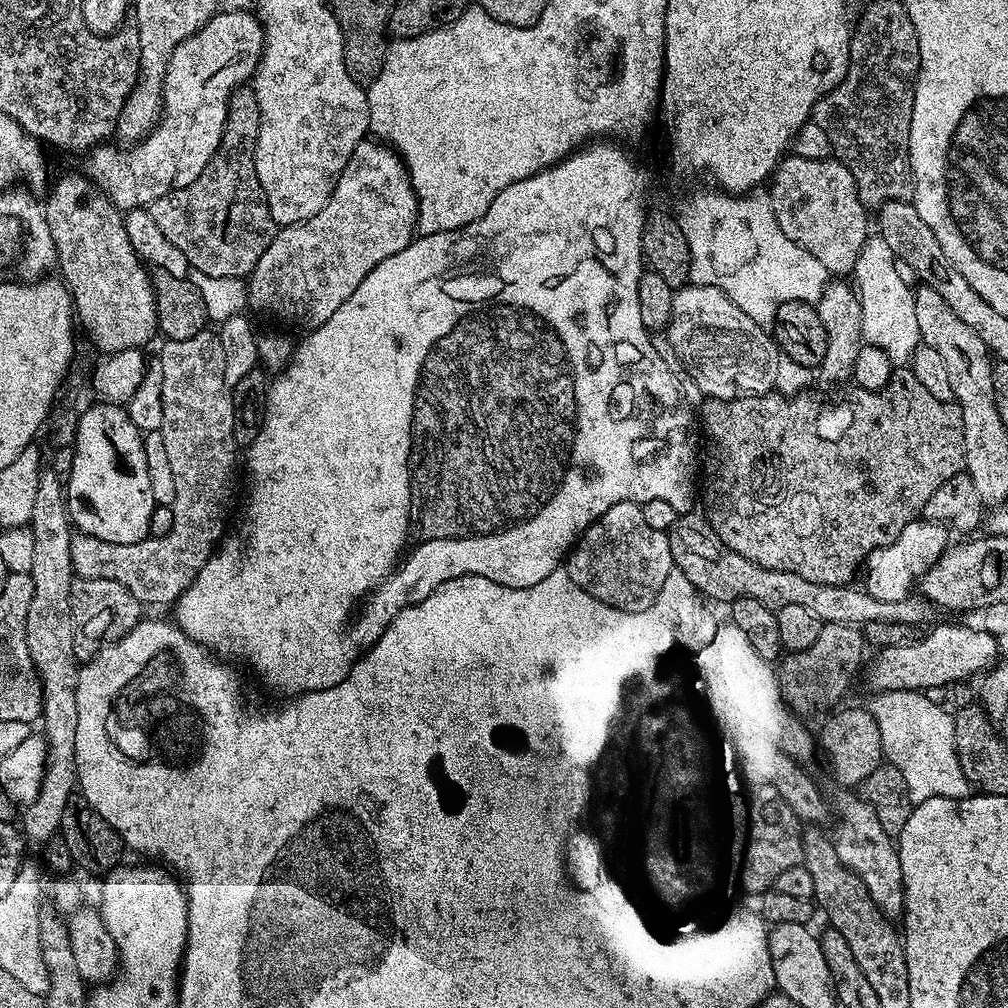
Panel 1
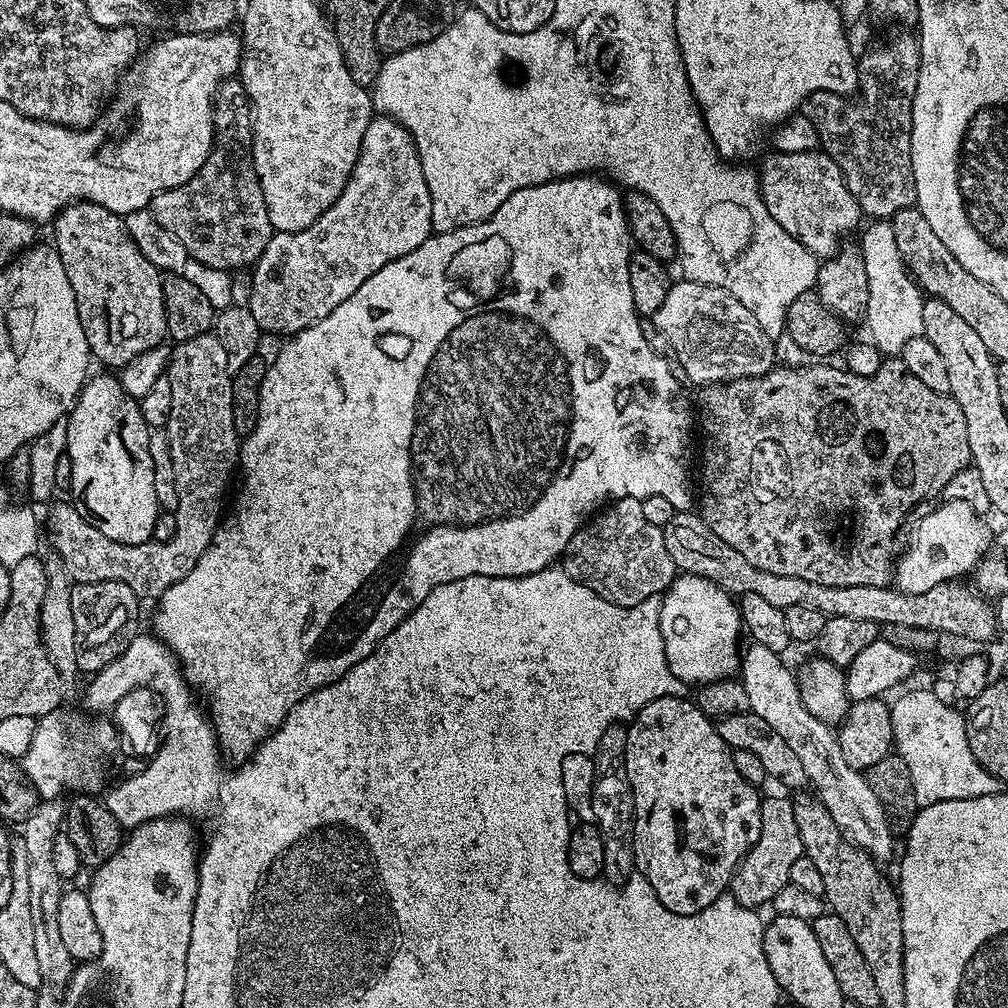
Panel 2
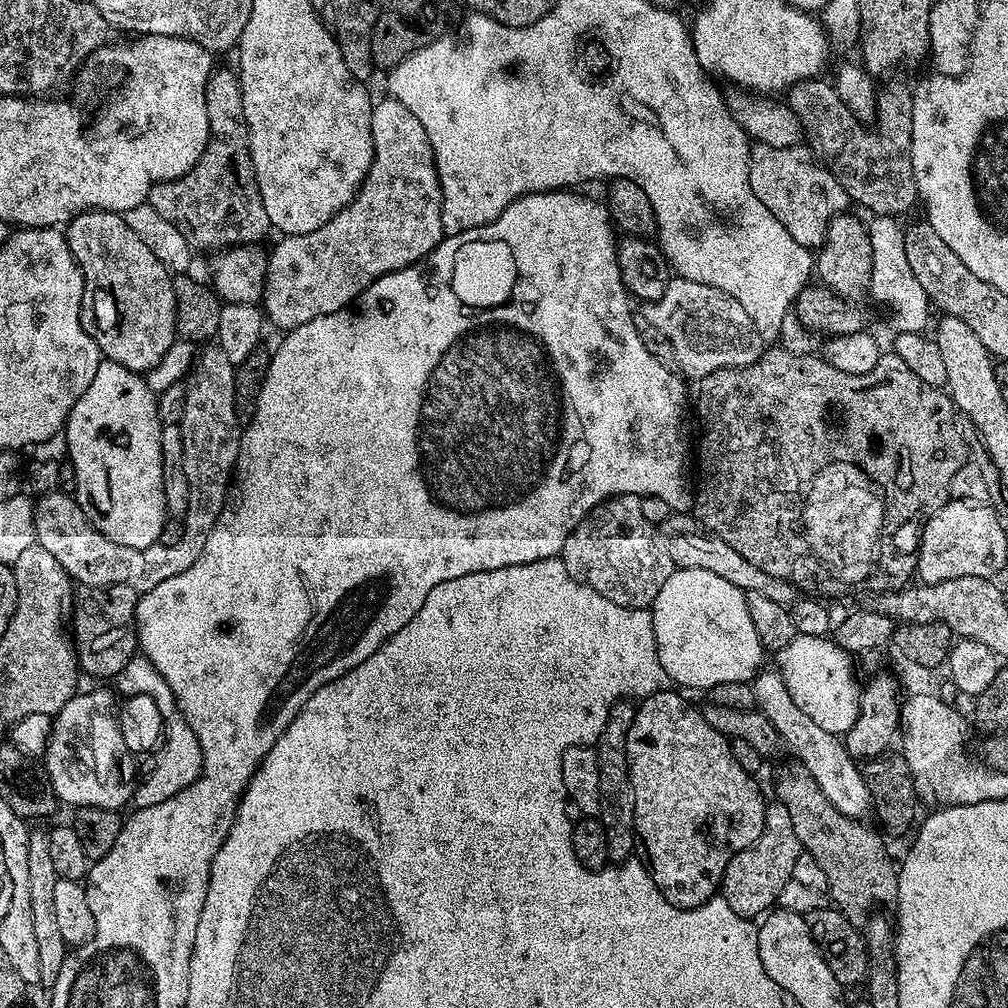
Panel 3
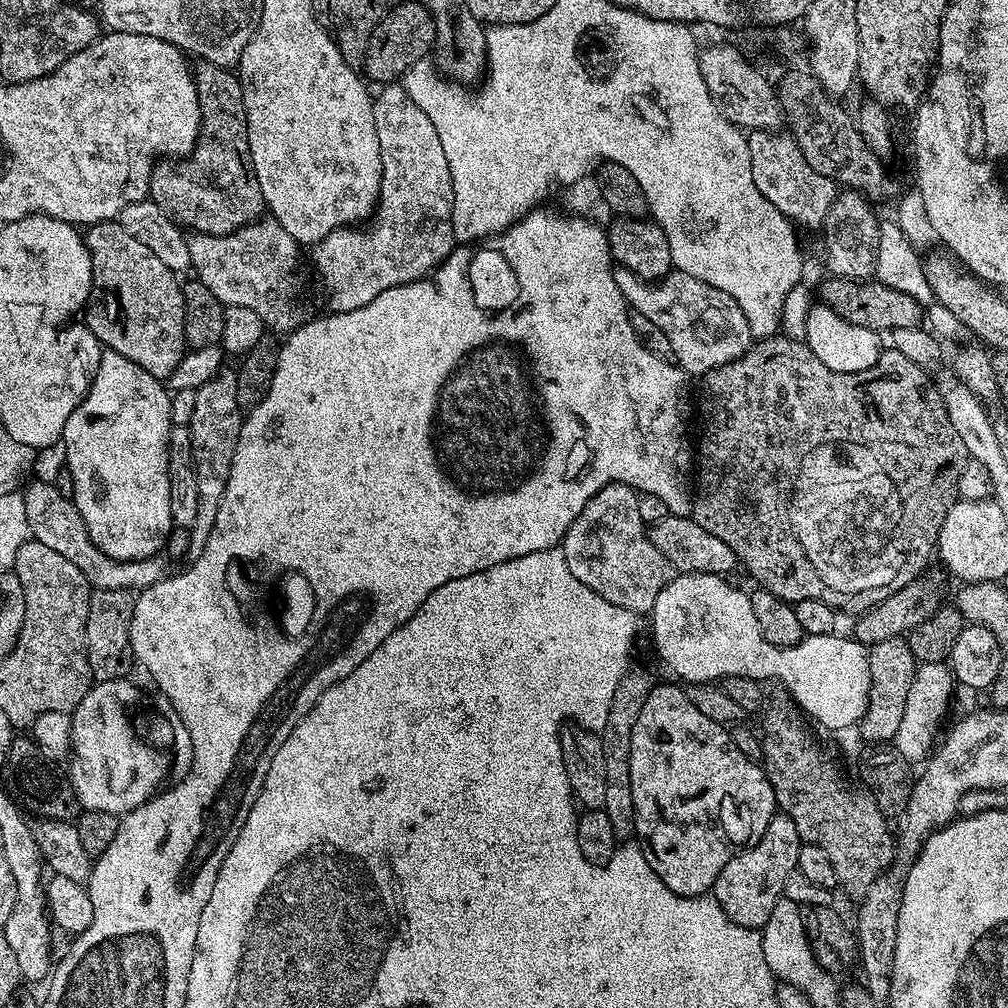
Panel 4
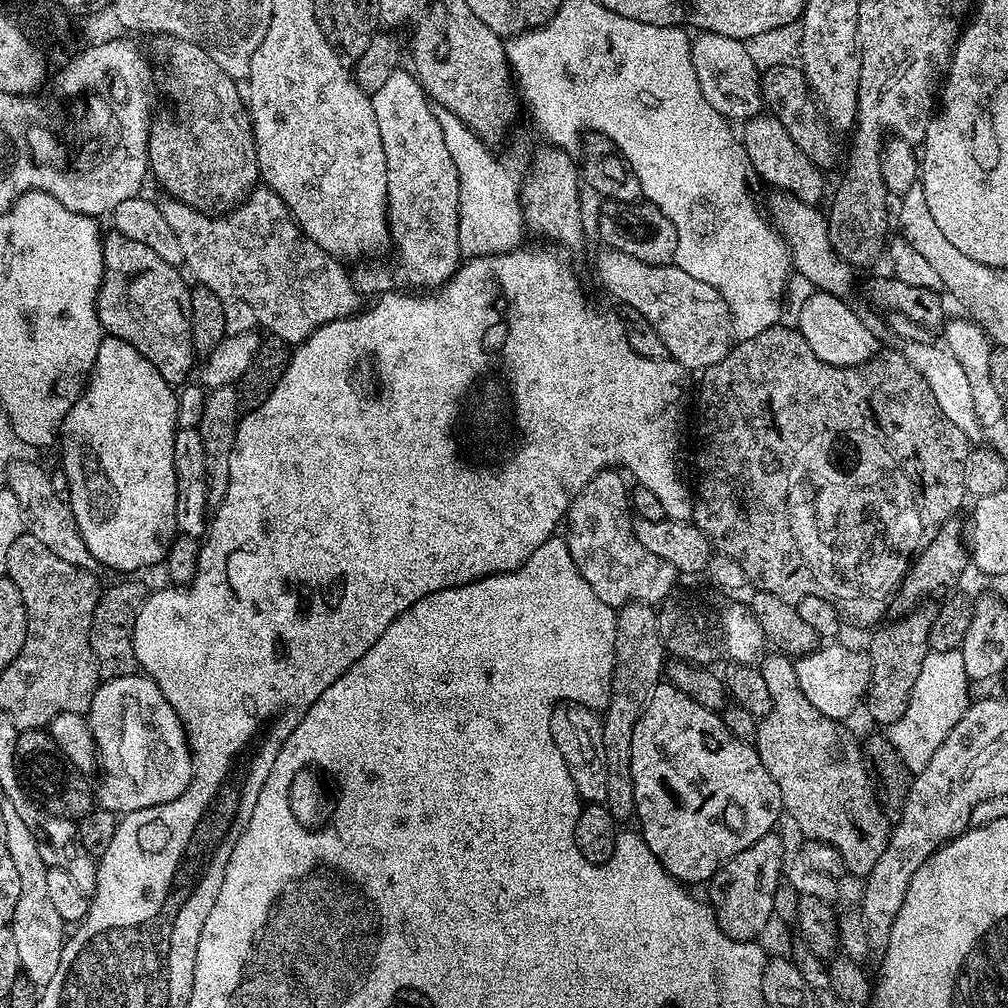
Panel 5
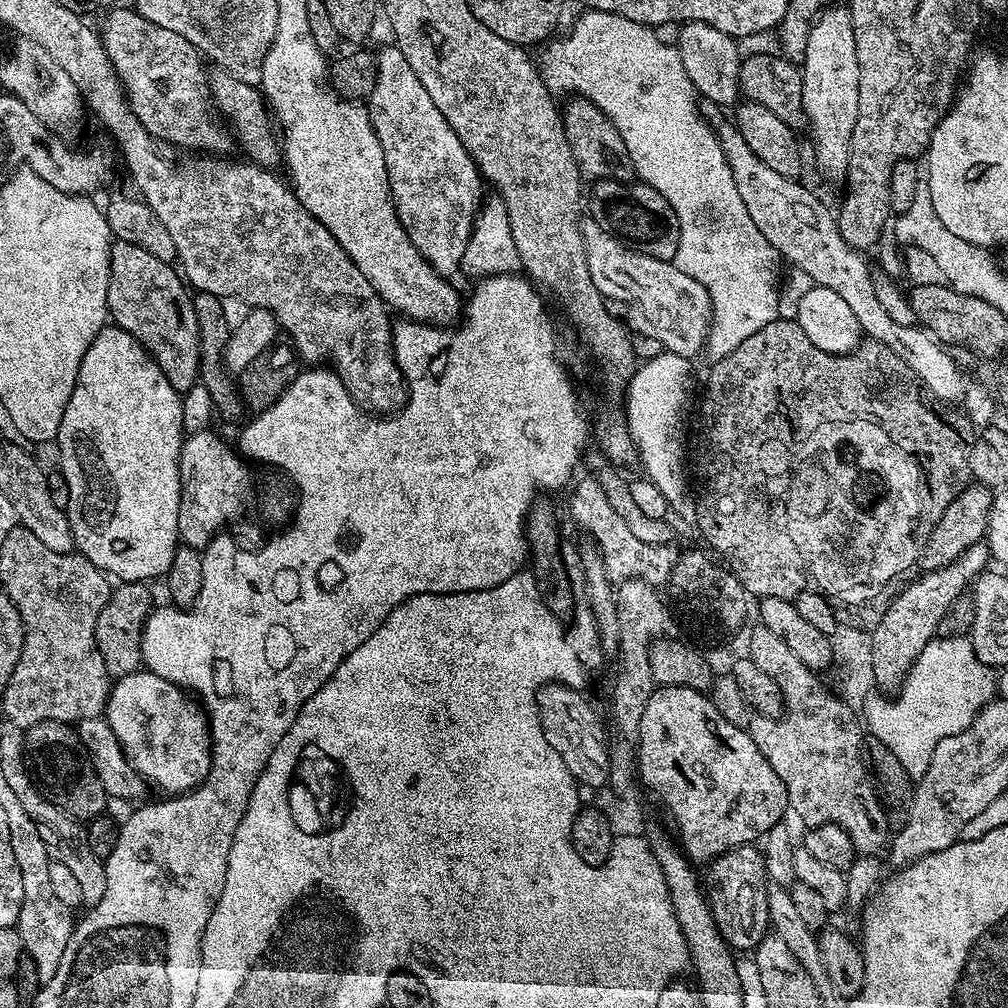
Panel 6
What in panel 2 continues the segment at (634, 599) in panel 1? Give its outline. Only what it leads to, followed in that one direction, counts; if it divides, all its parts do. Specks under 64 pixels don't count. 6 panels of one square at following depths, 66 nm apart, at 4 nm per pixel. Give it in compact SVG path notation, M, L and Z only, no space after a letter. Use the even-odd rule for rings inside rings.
M636 506L636 512L638 526L632 530L632 540L636 542L624 542L626 546L622 546L620 538L626 524L620 522L620 514L610 514L602 524L581 524L574 538L570 538L562 557L562 567L570 574L570 578L574 578L574 582L594 590L594 594L606 598L606 602L623 608L638 606L651 596L659 597L678 575L675 562L666 558L668 551L664 530L658 526L646 526L646 522L642 522L646 519L642 518L642 508Z

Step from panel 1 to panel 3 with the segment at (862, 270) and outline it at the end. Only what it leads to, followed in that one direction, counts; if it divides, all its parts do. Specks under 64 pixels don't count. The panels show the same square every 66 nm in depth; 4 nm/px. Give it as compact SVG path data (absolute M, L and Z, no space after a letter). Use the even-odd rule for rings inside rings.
M875 216L868 224L871 248L871 299L888 306L895 314L892 322L897 333L921 333L928 322L928 312L932 305L922 286L910 269L906 258L904 231L900 222L893 216Z

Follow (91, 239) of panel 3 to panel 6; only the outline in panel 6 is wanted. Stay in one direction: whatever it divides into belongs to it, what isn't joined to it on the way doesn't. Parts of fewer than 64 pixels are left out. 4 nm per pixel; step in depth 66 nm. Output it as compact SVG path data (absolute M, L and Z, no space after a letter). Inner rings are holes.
M116 240L110 262L108 315L115 327L126 330L152 355L158 370L166 374L166 382L183 394L200 378L198 318L194 318L189 285L172 267L169 261L154 258L150 250L142 250L142 246Z

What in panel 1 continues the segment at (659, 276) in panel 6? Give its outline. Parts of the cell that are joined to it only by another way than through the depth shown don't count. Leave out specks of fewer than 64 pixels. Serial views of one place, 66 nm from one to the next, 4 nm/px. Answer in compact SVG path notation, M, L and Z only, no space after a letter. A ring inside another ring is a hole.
M693 283L675 289L672 317L666 335L681 360L683 371L688 372L705 397L714 400L735 400L737 396L762 396L765 392L775 389L778 358L782 353L775 339L764 332L767 332L765 325L742 314L742 310L738 310L738 306L734 306L734 302L722 290Z

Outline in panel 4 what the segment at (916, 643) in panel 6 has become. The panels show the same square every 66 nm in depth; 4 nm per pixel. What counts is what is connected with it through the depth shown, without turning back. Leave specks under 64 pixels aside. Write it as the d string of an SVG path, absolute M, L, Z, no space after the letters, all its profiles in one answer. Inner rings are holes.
M904 638L871 645L868 648L868 658L870 668L869 704L868 711L858 723L861 738L865 742L892 742L895 741L898 726L902 726L902 718L906 714L906 702L912 680L916 677L918 661L914 658L907 639Z

